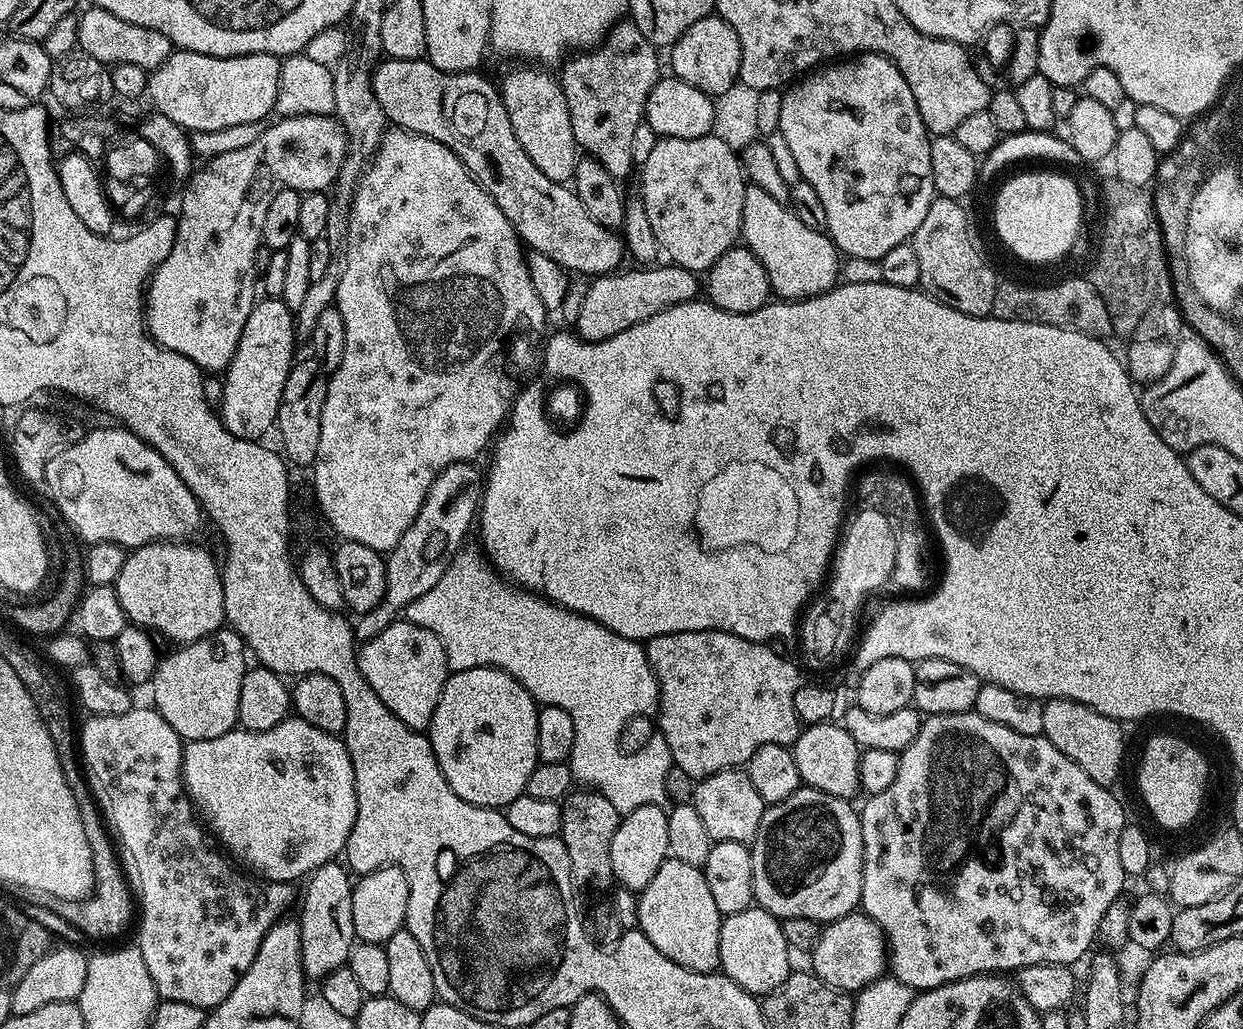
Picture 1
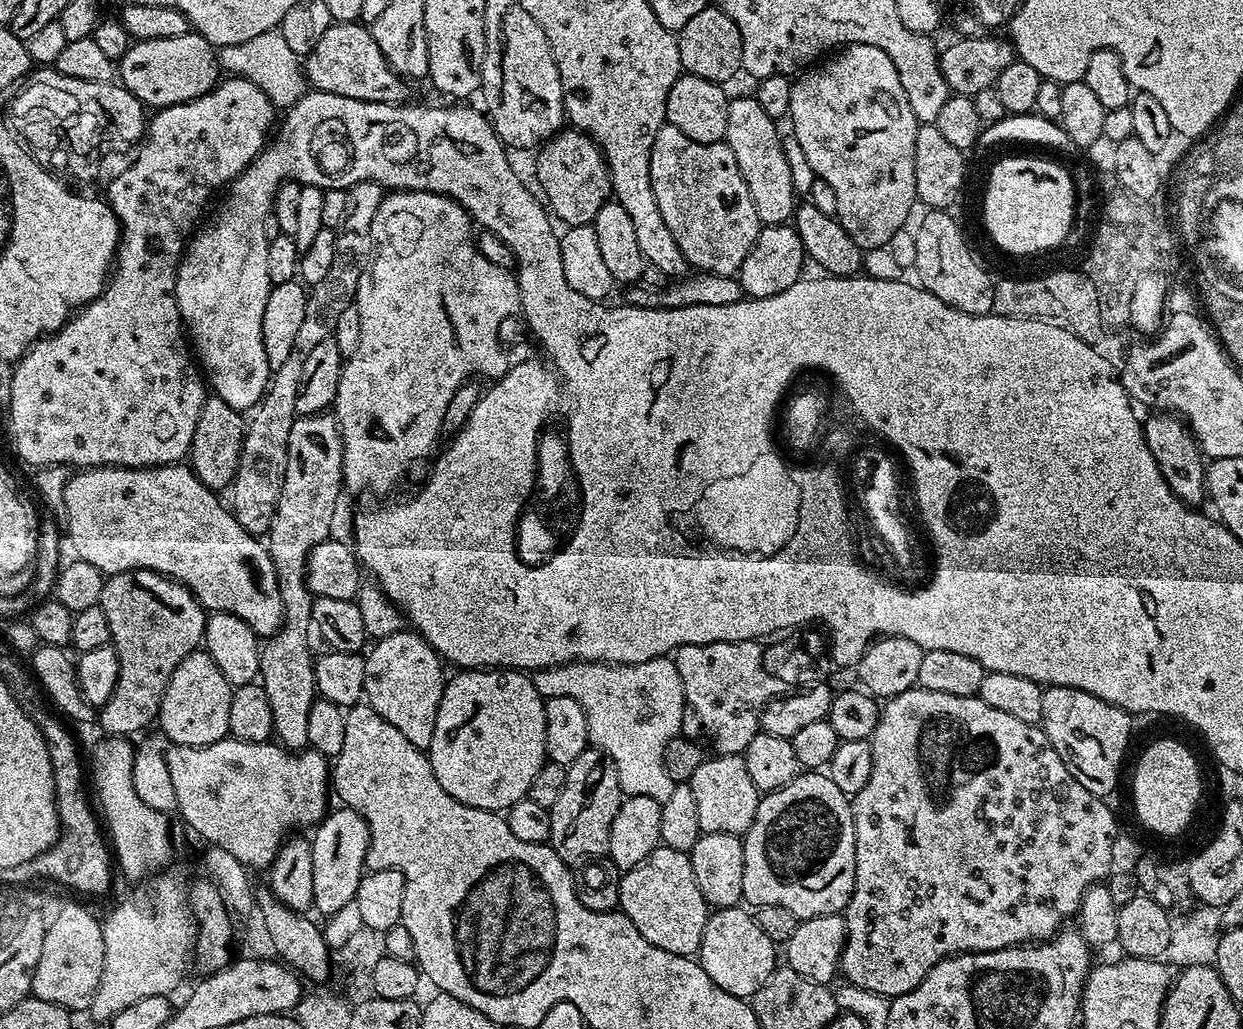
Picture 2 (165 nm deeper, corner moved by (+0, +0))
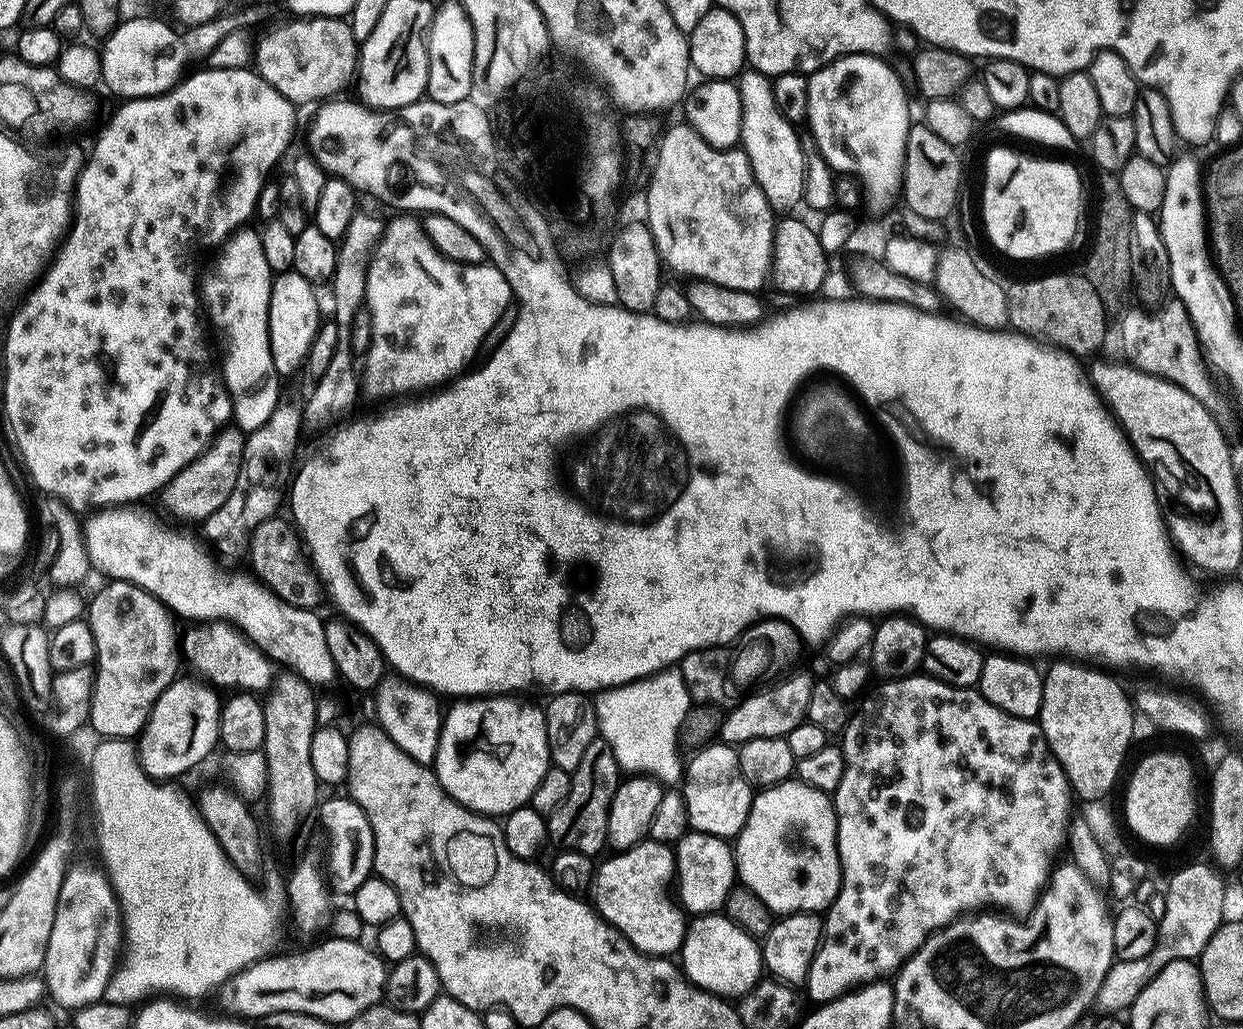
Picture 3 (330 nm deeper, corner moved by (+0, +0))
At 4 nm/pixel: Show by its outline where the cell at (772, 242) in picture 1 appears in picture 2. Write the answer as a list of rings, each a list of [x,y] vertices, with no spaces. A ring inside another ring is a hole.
[[[748,94],[748,96],[740,96],[729,99],[728,113],[726,114],[726,134],[723,138],[723,143],[727,144],[728,149],[734,154],[734,162],[738,162],[738,170],[742,170],[742,178],[746,182],[746,186],[750,190],[750,198],[754,202],[754,210],[758,214],[761,225],[767,226],[769,224],[788,224],[793,219],[794,213],[798,207],[798,194],[794,190],[794,182],[790,182],[790,162],[786,162],[786,154],[782,150],[782,142],[780,141],[780,130],[777,121],[770,118],[770,114],[766,114],[766,110],[762,110],[762,106],[758,106],[755,95]]]

